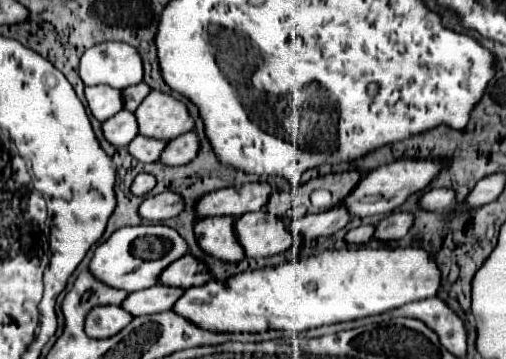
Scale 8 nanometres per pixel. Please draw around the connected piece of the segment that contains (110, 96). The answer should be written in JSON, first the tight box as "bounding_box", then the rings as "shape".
{"bounding_box":[85,85,123,121],"shape":[[[95,85],[85,87],[85,97],[89,103],[89,109],[97,121],[107,121],[115,113],[123,109],[123,97],[119,89],[107,87],[107,85]]]}

